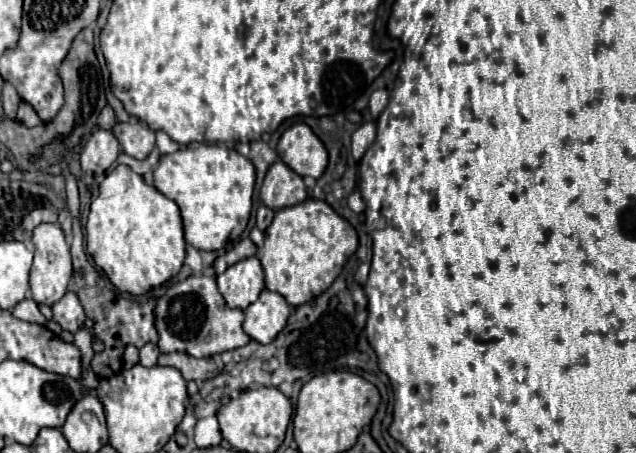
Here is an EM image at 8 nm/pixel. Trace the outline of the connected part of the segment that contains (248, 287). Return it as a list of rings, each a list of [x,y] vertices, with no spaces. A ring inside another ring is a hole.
[[[248,256],[244,260],[232,264],[224,274],[220,274],[216,278],[218,278],[220,294],[224,296],[224,300],[228,302],[230,308],[244,310],[248,304],[258,300],[258,294],[264,290],[264,272],[262,272],[262,264],[260,264],[260,260],[256,256]]]

